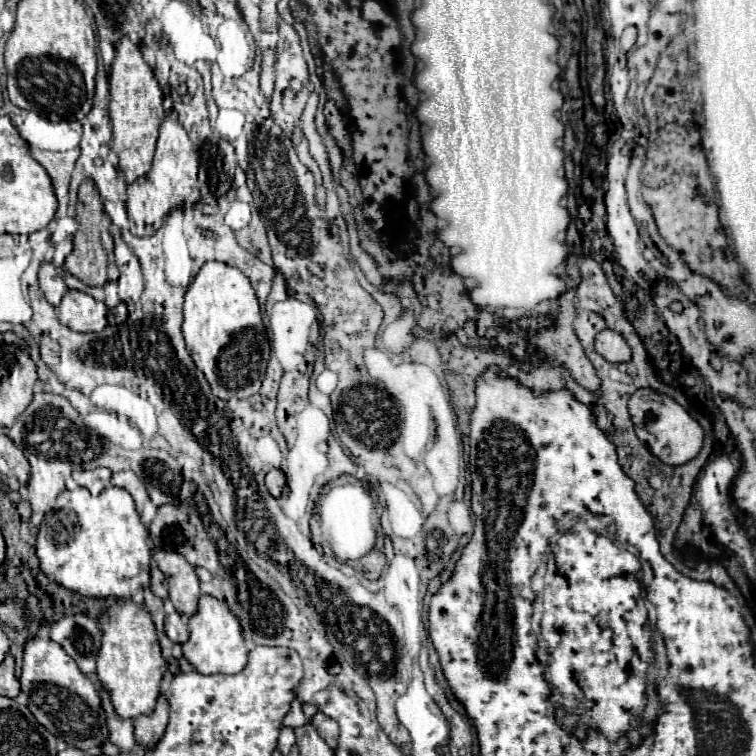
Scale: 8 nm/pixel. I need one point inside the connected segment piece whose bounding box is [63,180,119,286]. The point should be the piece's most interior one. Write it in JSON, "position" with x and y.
{"position":[92,260]}

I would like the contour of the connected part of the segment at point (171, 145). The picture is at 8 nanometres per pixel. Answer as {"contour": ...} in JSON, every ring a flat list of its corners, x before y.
{"contour":[[171,110,159,126,159,140,151,170,127,184,127,214,133,236,151,236,175,206,189,206,201,199,198,182,199,156,177,114]]}

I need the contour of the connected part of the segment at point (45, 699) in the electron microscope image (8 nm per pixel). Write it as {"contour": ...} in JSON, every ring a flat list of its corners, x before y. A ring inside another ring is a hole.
{"contour":[[37,636,27,640,21,688,29,696,29,710,37,718,37,722,45,726,55,738,67,742,67,746,81,750,101,750,101,746,109,740,107,716,101,708,101,696,97,688,57,642]]}

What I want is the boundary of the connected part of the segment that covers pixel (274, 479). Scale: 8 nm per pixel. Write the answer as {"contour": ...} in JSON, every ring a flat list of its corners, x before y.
{"contour":[[271,470,265,476,265,484,267,484,267,490,271,492,271,496,273,498,279,498,281,496,281,490,285,486,285,474,281,470]]}

